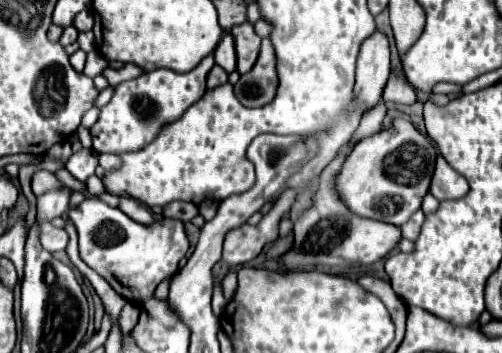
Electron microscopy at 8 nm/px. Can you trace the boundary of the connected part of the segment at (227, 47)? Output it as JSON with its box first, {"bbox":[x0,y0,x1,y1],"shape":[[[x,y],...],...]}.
{"bbox":[216,33,236,74],"shape":[[[228,33],[216,46],[216,64],[222,66],[228,74],[236,70],[236,50],[232,34]]]}

